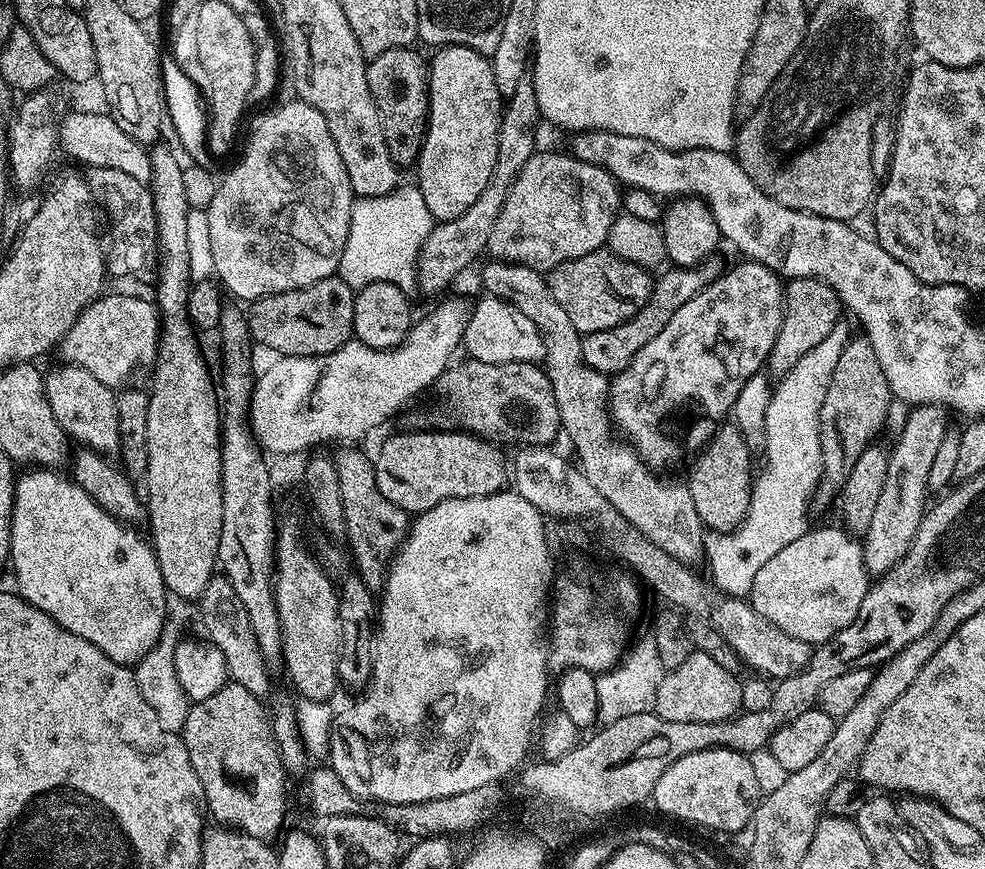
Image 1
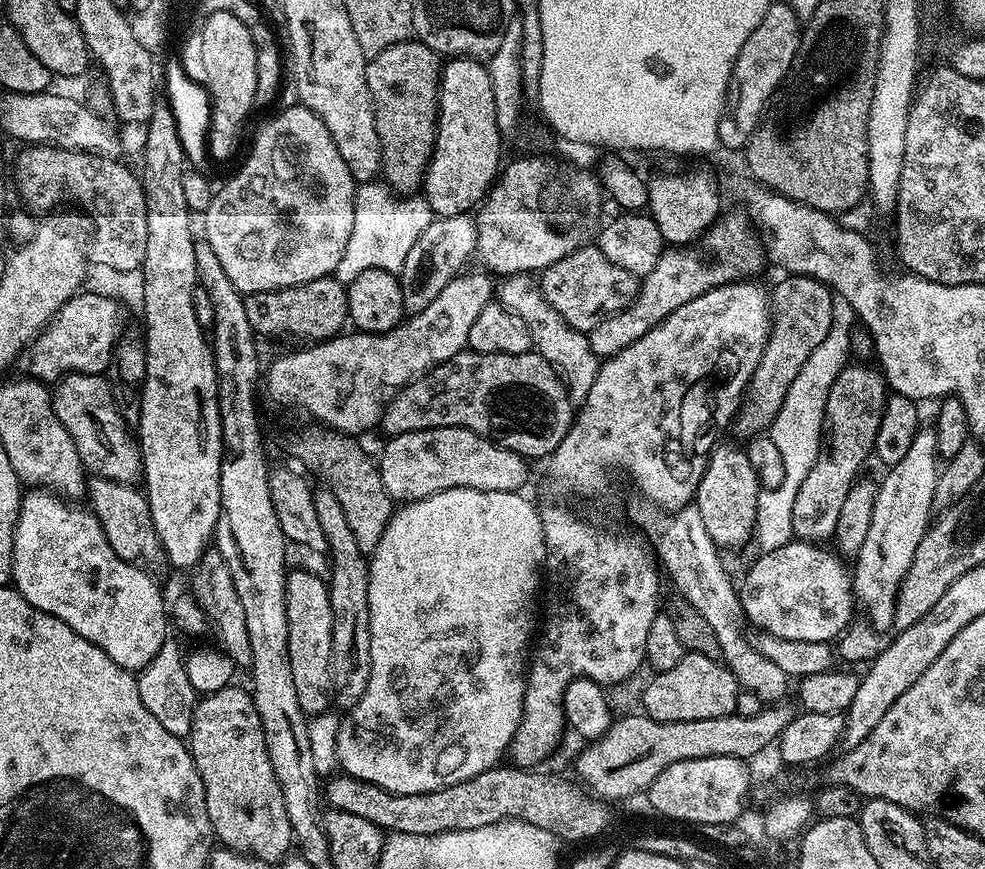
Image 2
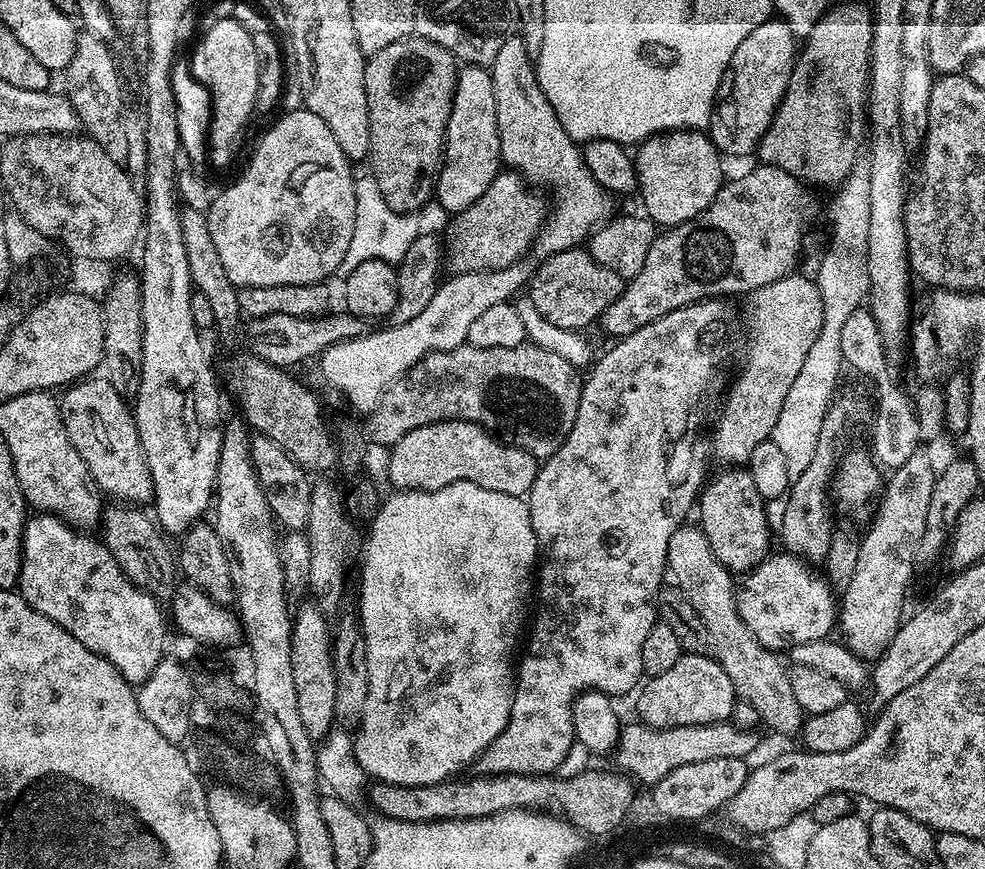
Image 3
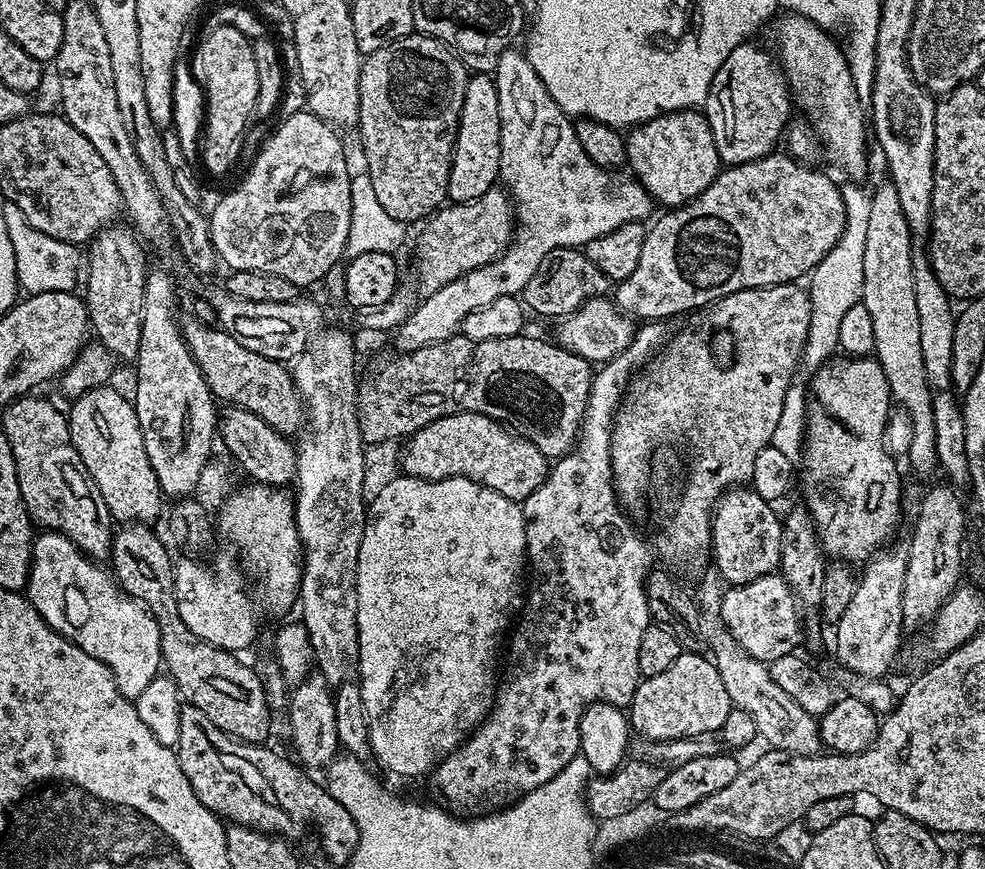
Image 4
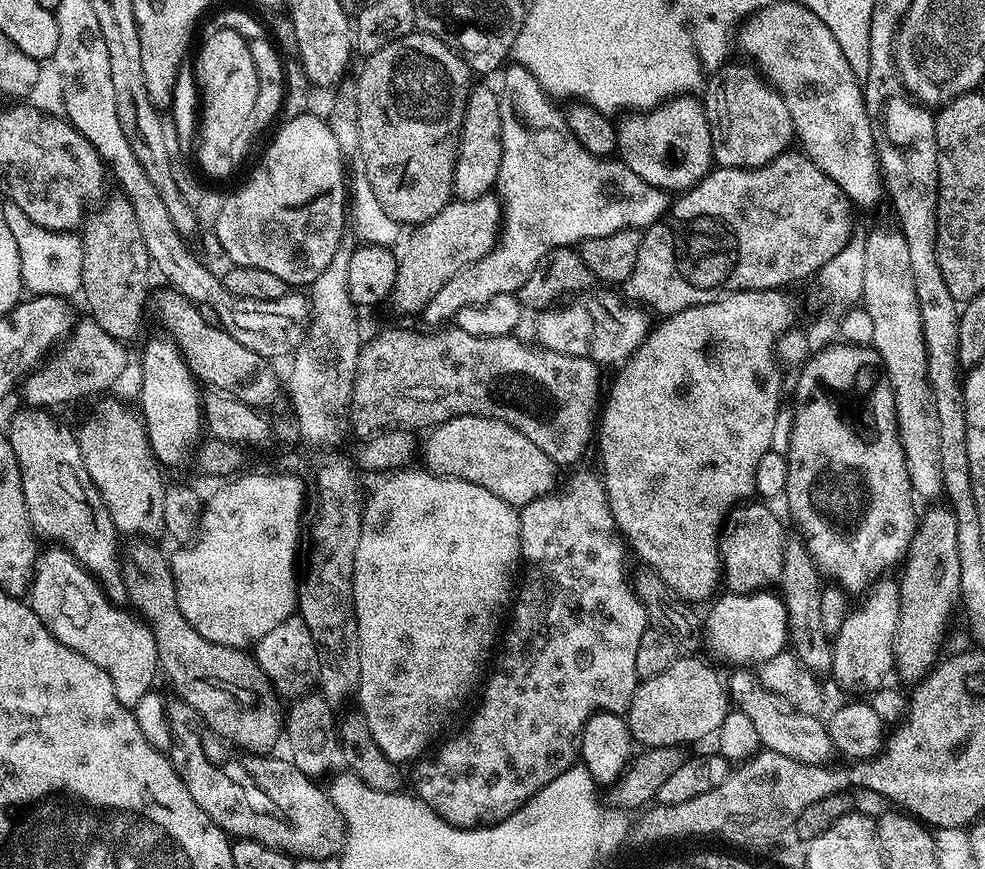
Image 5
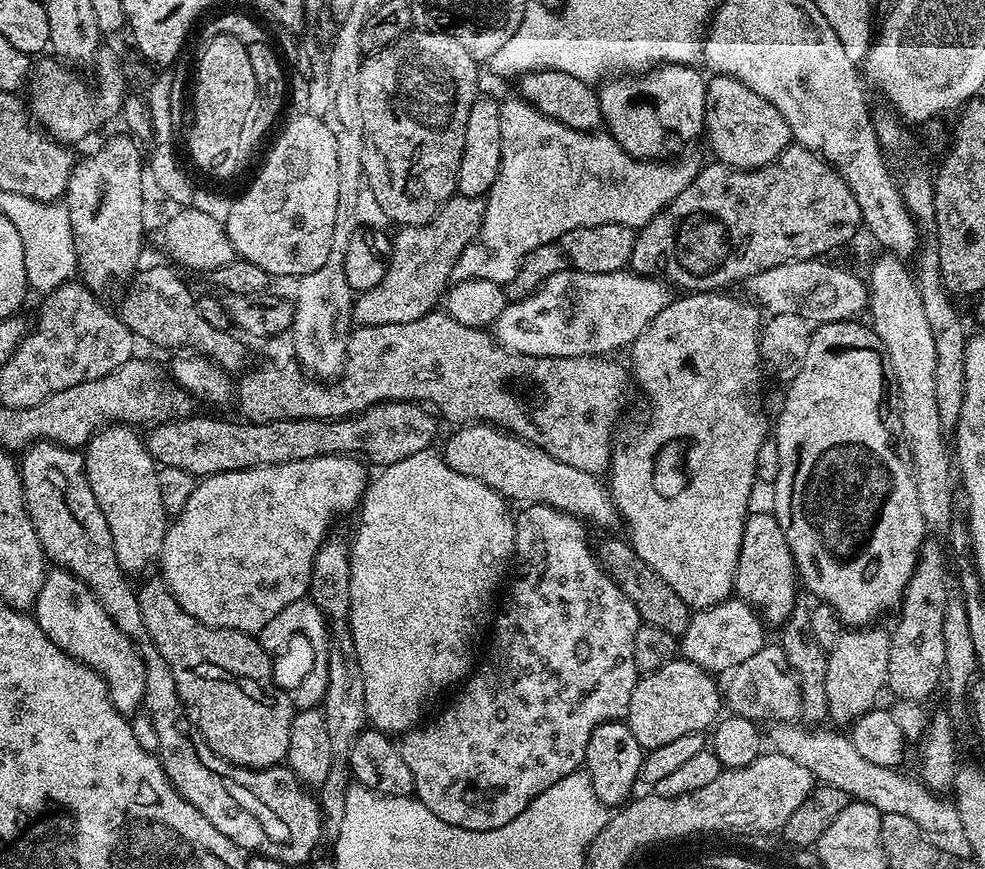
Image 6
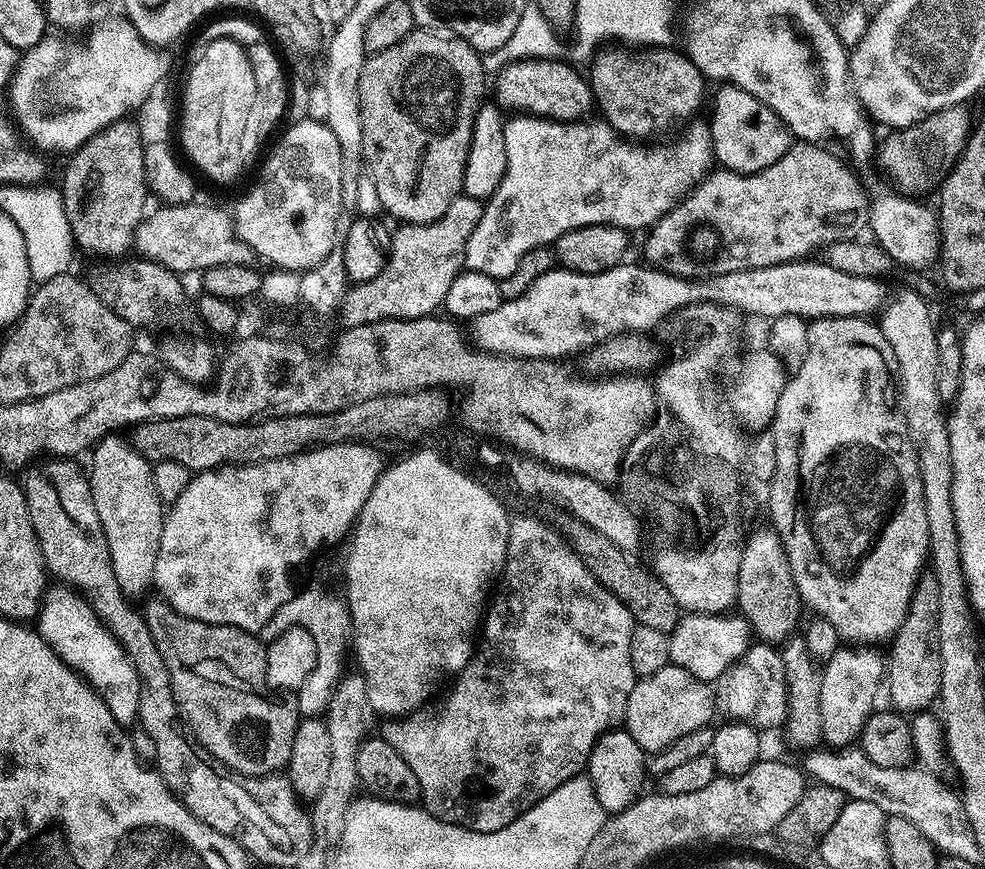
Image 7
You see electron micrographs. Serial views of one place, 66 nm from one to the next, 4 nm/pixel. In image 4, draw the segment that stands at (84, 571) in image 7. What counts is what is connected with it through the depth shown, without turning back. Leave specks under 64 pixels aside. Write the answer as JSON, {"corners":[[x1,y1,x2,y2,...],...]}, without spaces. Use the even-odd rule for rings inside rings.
{"corners":[[40,394,21,396,19,400,12,401,2,412,4,416,2,431,10,442,22,502,29,517,41,529,62,534,70,542,74,542,84,555,91,556,97,562,107,561,112,550,114,535,114,521,110,510,106,502,102,502,102,494,98,494,98,486,94,486,94,478,90,478,86,466,82,466,82,458,78,458,78,450,74,450,68,433,67,415,63,411,59,412,50,401,36,395]]}

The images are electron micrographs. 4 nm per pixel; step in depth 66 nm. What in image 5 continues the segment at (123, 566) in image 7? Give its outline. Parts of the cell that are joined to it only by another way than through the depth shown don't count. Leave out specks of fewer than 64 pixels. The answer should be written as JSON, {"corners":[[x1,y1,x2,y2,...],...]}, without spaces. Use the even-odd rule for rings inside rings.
{"corners":[[108,408,105,412,96,412,78,431,78,443,82,462,102,498,106,502,106,510,110,510,110,518,114,522,117,533,132,538,156,538,165,531,163,520,163,498,166,487,166,480,160,471,162,465,152,453,152,447,148,441,148,430,144,421,135,411,123,412,120,408]]}

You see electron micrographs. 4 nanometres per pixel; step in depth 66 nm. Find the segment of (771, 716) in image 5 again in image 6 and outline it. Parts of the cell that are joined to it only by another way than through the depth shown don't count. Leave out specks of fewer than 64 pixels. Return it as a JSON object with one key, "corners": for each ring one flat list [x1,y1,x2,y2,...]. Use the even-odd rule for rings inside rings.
{"corners":[[780,722,773,727,776,729,772,732,771,747,786,758,794,758,794,762,806,766,806,770,810,770,820,784,838,786,838,790,846,790,846,794,852,800,873,804,881,814,906,814,906,818,911,818,913,822,918,822,918,826,922,826,922,830,937,849,960,852,968,848,960,812,951,799,939,800,936,797,939,795,933,789,915,775,907,776,904,770,874,766,874,762,862,758,862,754,854,750,847,735,839,736,836,732,827,732,827,727,824,726,805,730,799,723,792,723,796,722]]}

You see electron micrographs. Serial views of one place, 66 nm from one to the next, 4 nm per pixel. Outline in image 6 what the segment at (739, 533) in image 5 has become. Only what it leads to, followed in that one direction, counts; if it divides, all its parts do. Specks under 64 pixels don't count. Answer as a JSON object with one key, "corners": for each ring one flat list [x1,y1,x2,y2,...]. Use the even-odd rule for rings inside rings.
{"corners":[[753,511,744,522,742,546,736,567,735,595,751,604,760,613,760,619,765,625,783,626,796,609,798,603,796,588,798,589,796,563,790,554,786,534,782,534,782,526,778,526,776,517,771,511]]}

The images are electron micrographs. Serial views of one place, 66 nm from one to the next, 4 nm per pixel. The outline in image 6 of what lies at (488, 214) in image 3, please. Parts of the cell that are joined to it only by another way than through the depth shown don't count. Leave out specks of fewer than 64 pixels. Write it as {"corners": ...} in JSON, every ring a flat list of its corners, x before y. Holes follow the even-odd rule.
{"corners":[[454,195,444,204,444,209,440,211,440,215,436,219,430,221,428,224,419,224,413,228,404,226,399,229,400,232,397,236,394,236,392,240,392,257,388,259,388,269,386,274,382,278,382,282,378,282,378,286,374,286,366,290,365,292,359,293,352,301,352,318,357,325,360,326,386,326,387,324,397,324,398,322,414,322,418,318,422,318,428,312,433,311,437,307,436,299,445,295,446,289,449,287,450,281,452,280,452,271,454,266,458,262,458,258,462,254,462,250,466,250,466,246,470,246,480,235,480,227,484,222,484,205,485,201,478,196,462,196]]}

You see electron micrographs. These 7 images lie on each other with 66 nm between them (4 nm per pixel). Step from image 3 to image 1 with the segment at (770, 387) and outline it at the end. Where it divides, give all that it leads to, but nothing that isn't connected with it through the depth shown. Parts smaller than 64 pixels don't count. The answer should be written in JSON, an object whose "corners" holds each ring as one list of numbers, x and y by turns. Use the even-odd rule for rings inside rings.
{"corners":[[795,278,787,281,784,290,784,317,778,330,778,338,768,355,766,365,769,373,789,372,809,350,814,350,830,330,842,319,842,305,838,294,826,282,814,278]]}

